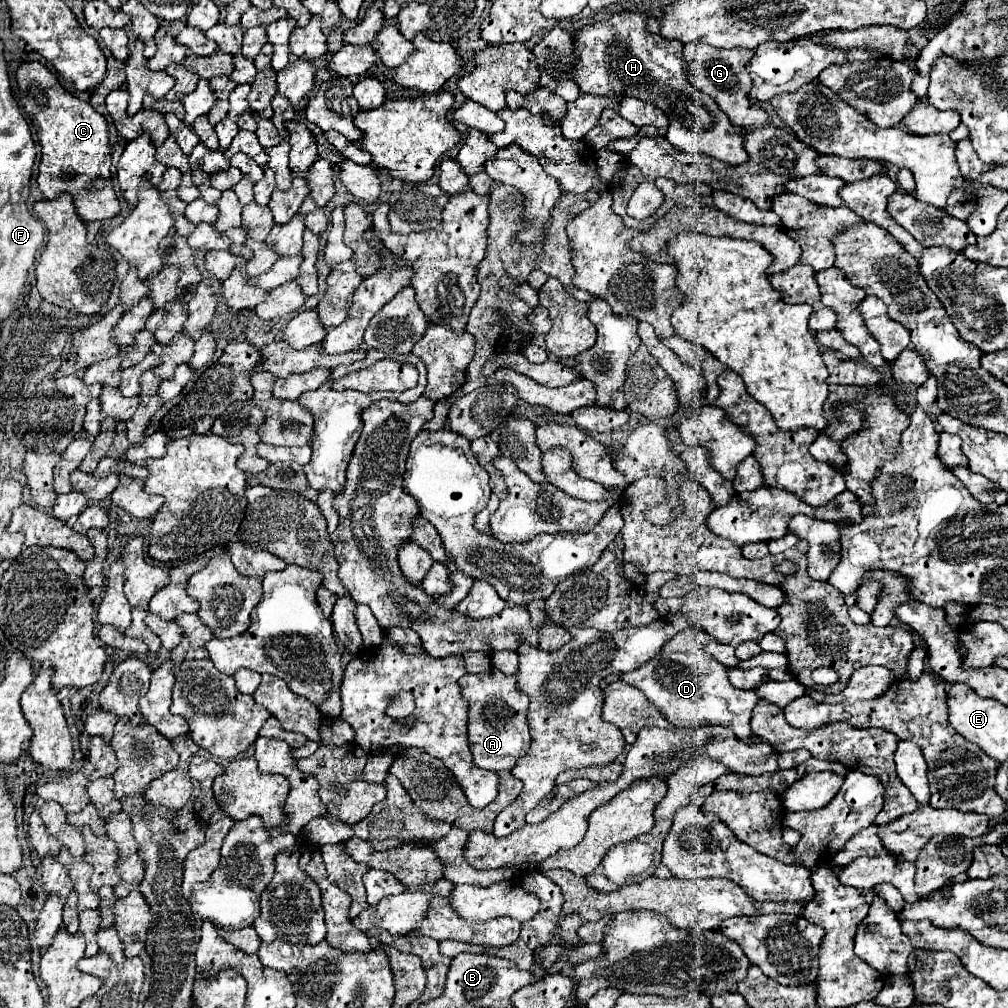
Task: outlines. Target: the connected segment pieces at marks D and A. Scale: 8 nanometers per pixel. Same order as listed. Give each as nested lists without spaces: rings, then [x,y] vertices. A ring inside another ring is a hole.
[[[704,651],[694,653],[658,653],[646,665],[620,675],[622,681],[640,689],[648,701],[658,707],[658,711],[670,721],[674,727],[702,727],[702,725],[722,725],[730,727],[736,737],[746,743],[758,743],[756,735],[750,729],[752,709],[758,701],[770,701],[784,709],[790,701],[802,697],[806,687],[800,681],[768,681],[758,691],[740,691],[734,689],[728,681],[726,667],[714,661],[714,657]]]
[[[494,667],[486,673],[466,673],[458,685],[462,687],[462,697],[468,701],[470,707],[468,743],[474,765],[488,771],[510,771],[530,747],[530,733],[526,721],[528,695],[518,691],[514,675],[506,677]]]

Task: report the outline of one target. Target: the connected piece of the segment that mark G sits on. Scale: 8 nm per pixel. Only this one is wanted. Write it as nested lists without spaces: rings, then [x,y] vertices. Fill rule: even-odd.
[[[688,43],[684,45],[682,53],[688,67],[686,71],[688,81],[696,89],[710,95],[738,129],[754,129],[754,127],[770,125],[768,113],[746,97],[748,89],[752,87],[752,79],[746,71],[746,61],[752,59],[752,55],[756,53],[754,49],[716,49],[706,43]]]

